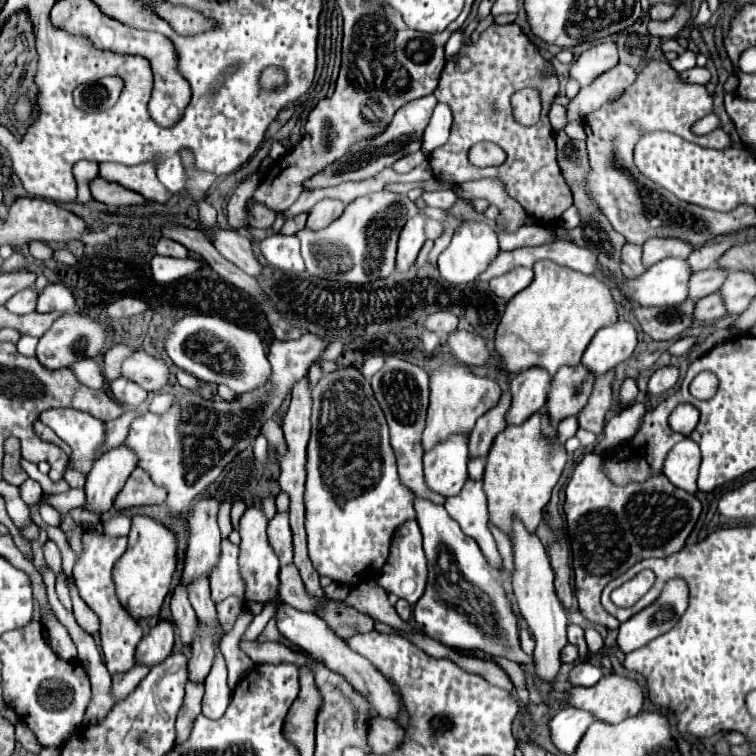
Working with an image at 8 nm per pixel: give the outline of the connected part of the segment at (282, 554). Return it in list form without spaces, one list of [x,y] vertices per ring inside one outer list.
[[[277,514],[267,526],[269,546],[275,550],[279,562],[283,566],[293,562],[293,542],[291,542],[291,528],[289,528],[289,514]]]

